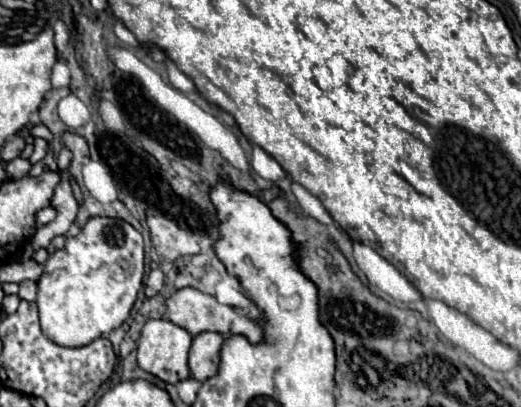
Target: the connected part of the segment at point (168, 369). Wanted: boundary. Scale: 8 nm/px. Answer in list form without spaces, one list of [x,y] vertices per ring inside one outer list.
[[[149,320],[141,330],[141,340],[137,346],[137,362],[145,372],[157,376],[159,380],[163,380],[167,384],[177,384],[191,376],[189,364],[187,364],[191,342],[193,342],[193,338],[185,328],[181,328],[169,320]]]

